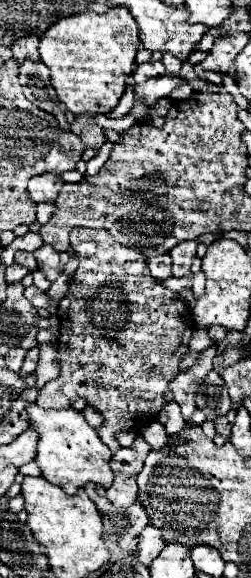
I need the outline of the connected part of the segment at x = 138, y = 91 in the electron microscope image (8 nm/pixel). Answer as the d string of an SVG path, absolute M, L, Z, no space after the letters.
M163 75L147 79L143 85L135 85L135 99L147 99L149 105L153 105L161 97L169 97L177 87L187 85L187 81L181 75Z

